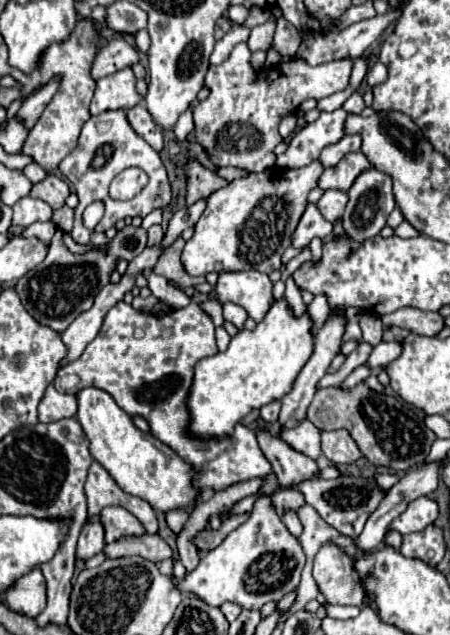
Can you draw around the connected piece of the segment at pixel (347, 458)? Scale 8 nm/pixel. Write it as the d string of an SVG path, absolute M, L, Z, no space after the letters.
M324 431L322 433L322 451L334 463L354 463L362 457L358 445L348 431Z

